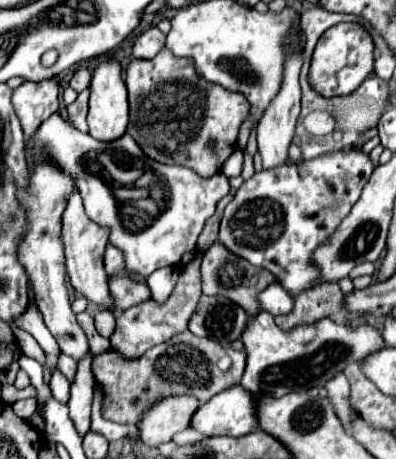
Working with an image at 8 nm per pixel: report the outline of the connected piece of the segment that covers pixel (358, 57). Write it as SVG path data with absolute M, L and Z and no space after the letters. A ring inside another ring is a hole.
M338 24L336 28L326 30L320 36L312 54L310 72L308 72L310 86L320 96L326 96L326 98L354 92L364 82L364 78L374 70L372 52L374 52L372 38L360 24Z

